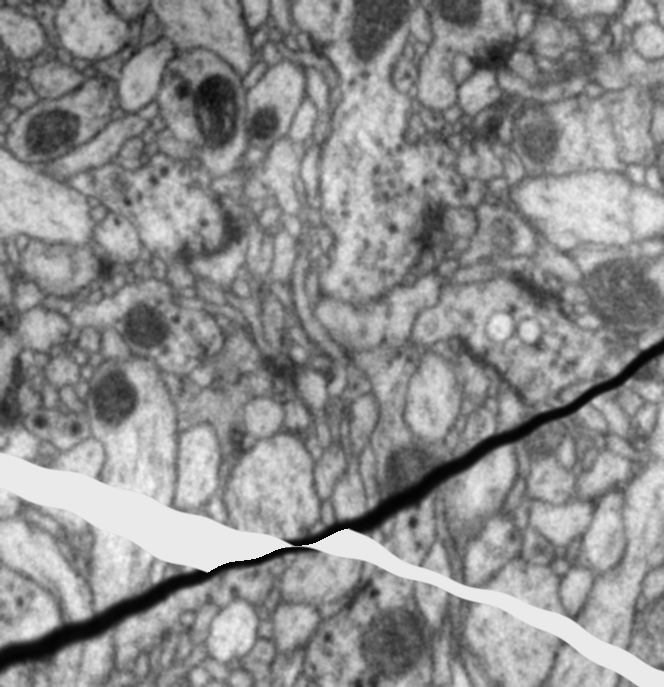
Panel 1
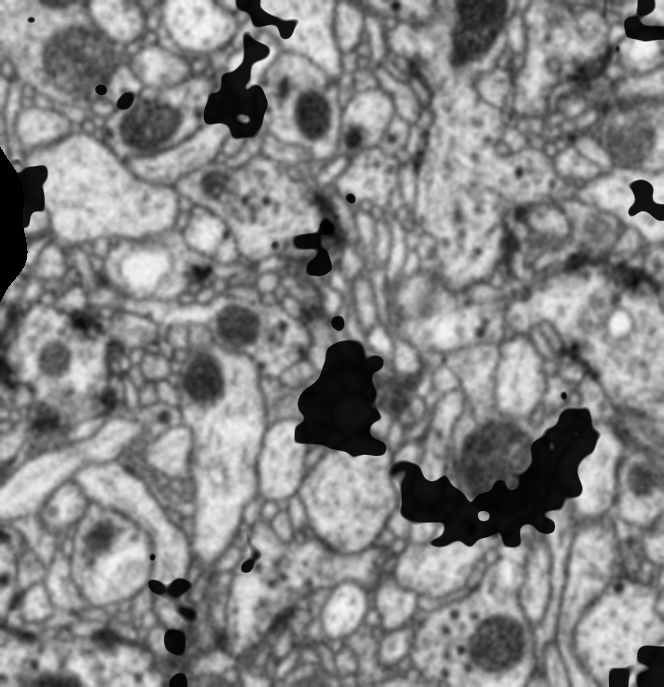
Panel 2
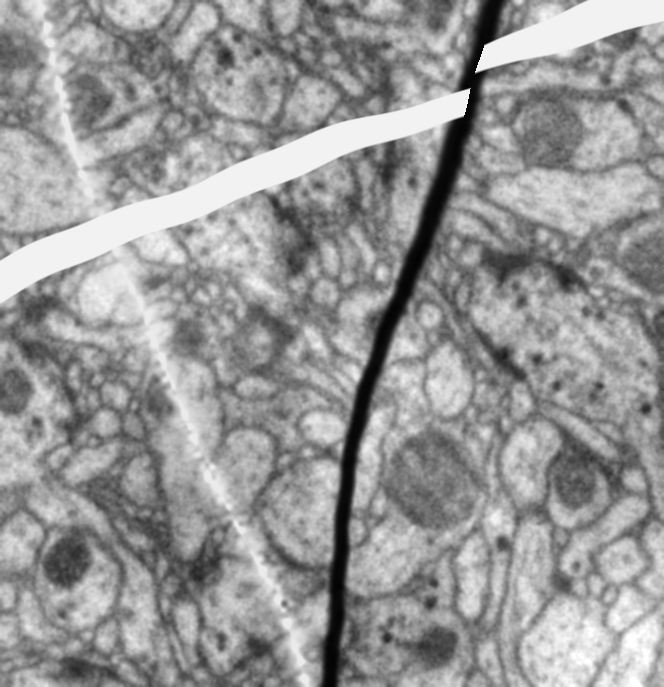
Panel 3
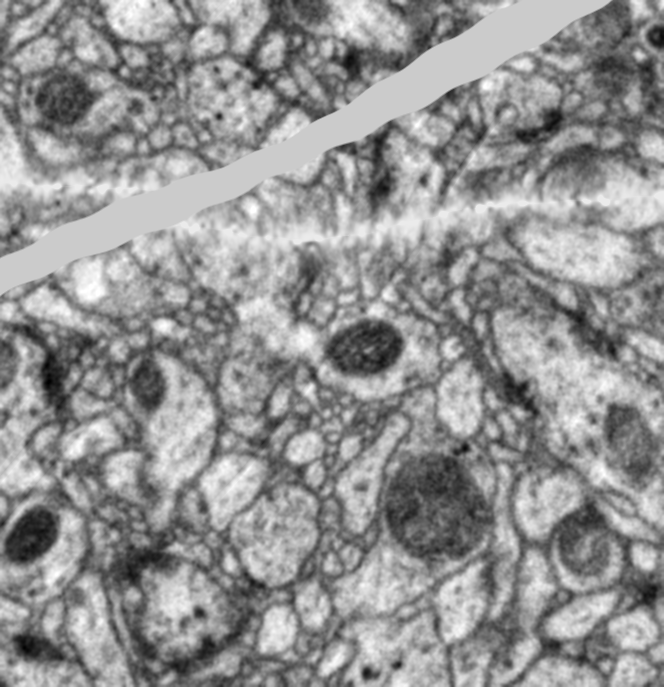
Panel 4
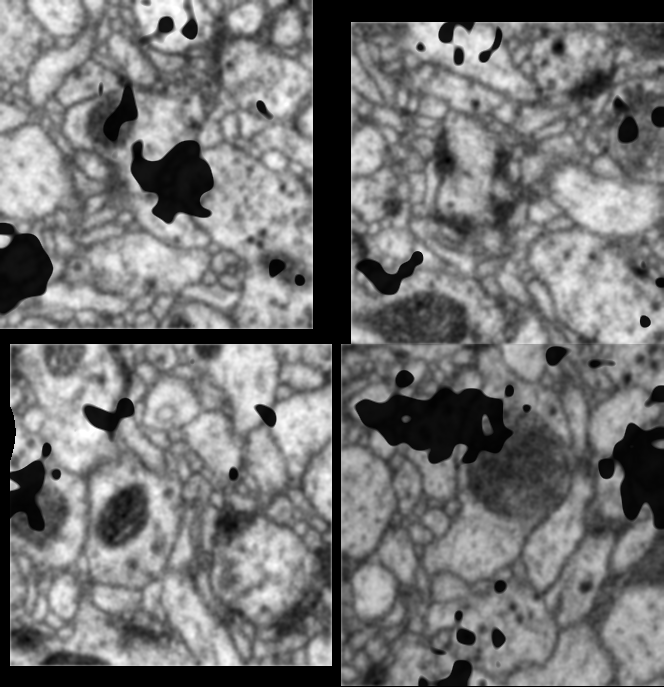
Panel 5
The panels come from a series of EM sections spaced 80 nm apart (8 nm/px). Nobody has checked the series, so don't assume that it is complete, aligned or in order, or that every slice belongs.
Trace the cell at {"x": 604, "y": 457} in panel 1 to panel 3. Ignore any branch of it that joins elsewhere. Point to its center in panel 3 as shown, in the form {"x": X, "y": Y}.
{"x": 576, "y": 562}

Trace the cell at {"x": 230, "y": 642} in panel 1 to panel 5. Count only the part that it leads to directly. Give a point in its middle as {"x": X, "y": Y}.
{"x": 375, "y": 588}

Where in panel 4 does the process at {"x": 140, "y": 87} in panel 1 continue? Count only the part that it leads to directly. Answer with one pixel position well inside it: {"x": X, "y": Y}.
{"x": 207, "y": 41}

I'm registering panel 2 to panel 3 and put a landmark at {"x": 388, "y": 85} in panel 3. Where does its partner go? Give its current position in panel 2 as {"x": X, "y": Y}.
{"x": 434, "y": 99}

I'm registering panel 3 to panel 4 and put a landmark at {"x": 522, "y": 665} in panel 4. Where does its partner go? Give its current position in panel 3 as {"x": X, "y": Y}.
{"x": 535, "y": 617}

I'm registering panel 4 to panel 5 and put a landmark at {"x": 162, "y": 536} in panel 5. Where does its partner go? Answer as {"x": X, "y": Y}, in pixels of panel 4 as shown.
{"x": 74, "y": 558}

